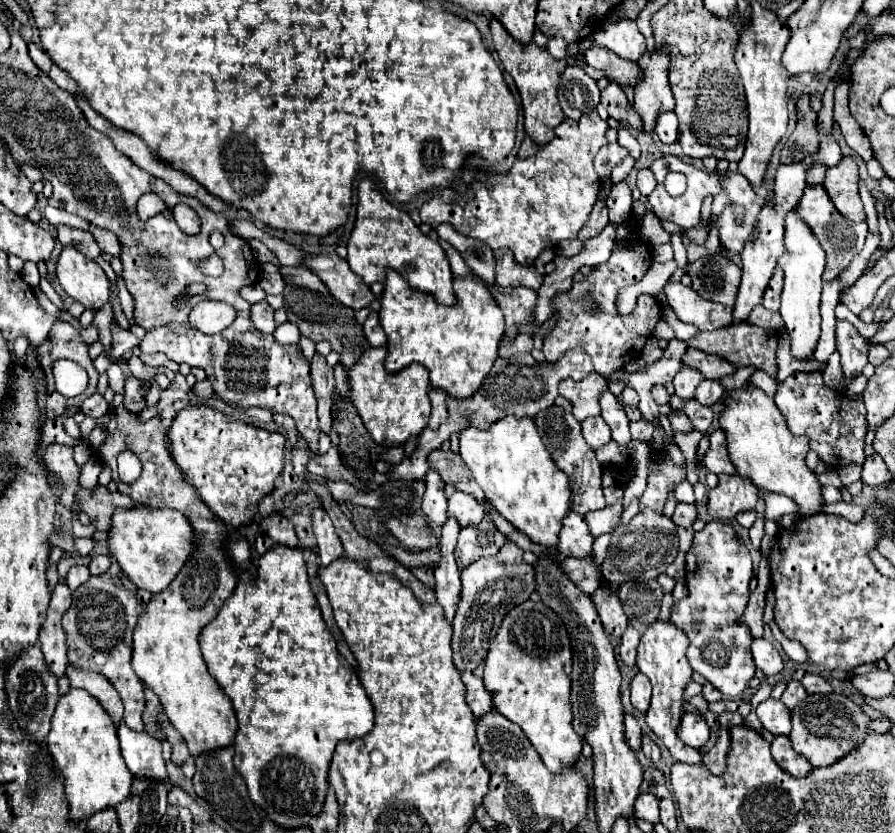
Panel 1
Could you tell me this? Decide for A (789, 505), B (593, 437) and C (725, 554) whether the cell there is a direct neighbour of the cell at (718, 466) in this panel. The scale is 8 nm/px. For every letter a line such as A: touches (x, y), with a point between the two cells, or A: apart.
A: apart
B: apart
C: apart

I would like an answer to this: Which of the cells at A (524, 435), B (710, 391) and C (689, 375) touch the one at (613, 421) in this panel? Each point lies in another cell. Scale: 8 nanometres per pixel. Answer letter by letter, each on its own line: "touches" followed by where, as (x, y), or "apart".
A: apart
B: apart
C: apart

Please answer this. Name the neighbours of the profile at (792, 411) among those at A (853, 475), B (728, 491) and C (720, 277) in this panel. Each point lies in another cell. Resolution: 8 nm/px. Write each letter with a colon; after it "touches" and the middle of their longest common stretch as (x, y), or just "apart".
A: touches (849, 464)
B: apart
C: apart

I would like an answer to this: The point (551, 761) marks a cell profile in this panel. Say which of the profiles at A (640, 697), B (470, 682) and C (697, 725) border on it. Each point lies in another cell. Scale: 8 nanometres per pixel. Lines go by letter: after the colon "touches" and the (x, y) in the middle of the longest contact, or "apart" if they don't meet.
A: apart
B: touches (492, 692)
C: apart

